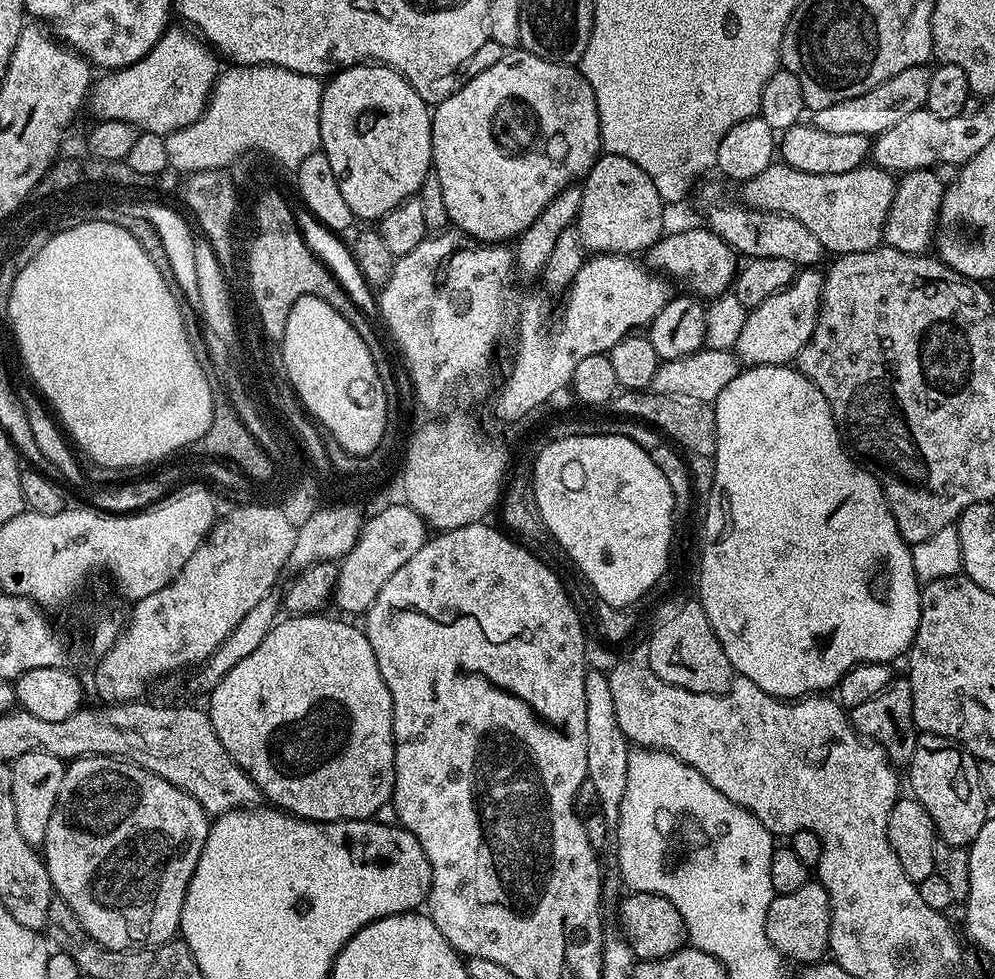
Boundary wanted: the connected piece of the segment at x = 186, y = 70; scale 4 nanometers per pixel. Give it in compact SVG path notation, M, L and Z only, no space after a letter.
M184 26L179 27L169 27L160 37L160 41L137 64L132 64L129 68L109 71L101 75L104 76L101 80L99 77L93 83L90 89L90 108L92 104L92 112L96 118L121 120L127 124L135 124L137 129L167 137L179 128L189 128L195 120L203 116L218 79L218 71L216 72L218 56L195 31Z

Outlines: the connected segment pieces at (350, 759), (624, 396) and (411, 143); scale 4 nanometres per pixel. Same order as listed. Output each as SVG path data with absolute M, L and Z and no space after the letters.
M325 614L293 615L281 619L269 628L266 638L254 650L254 654L246 654L234 670L230 670L211 689L206 711L222 746L230 754L230 758L242 769L250 779L260 787L265 797L269 796L275 807L306 820L327 822L330 820L366 820L375 817L376 811L383 804L387 805L392 798L396 785L396 739L392 733L392 699L390 690L378 670L378 662L374 658L374 650L367 636L359 627L347 624L344 620L331 620Z
M624 390L612 397L610 408L620 416L637 416L638 419L661 428L669 436L667 439L677 440L672 442L679 445L685 453L711 457L716 451L716 413L712 404L703 404L701 400L685 396L658 394L651 390Z
M375 62L354 64L350 68L341 68L323 85L324 93L320 99L320 143L326 158L330 158L330 170L334 170L334 178L338 178L338 190L342 198L346 198L346 206L350 206L353 217L364 220L379 221L394 206L398 206L404 200L413 199L423 186L424 179L428 172L433 171L432 163L432 112L424 105L424 100L419 91L413 88L400 73L392 68L385 68L384 65Z

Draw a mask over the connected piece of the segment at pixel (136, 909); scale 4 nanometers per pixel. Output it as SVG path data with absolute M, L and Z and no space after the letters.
M81 756L64 769L62 790L58 790L58 802L54 802L54 814L50 814L50 826L42 845L42 863L48 868L55 895L68 903L70 910L74 910L80 927L87 930L104 948L127 952L134 948L166 944L180 931L180 911L184 905L186 890L190 886L190 878L204 849L209 827L209 813L184 789L166 782L153 772L147 772L131 760L115 756Z

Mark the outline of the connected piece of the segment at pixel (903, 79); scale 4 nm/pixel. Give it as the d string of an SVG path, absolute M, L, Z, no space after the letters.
M927 67L902 70L902 74L894 74L894 78L866 90L866 94L858 94L854 98L834 102L834 106L818 110L814 113L814 123L830 134L862 134L875 138L881 132L890 130L890 126L898 126L898 122L902 122L906 114L925 107L926 90L930 90L930 71Z

